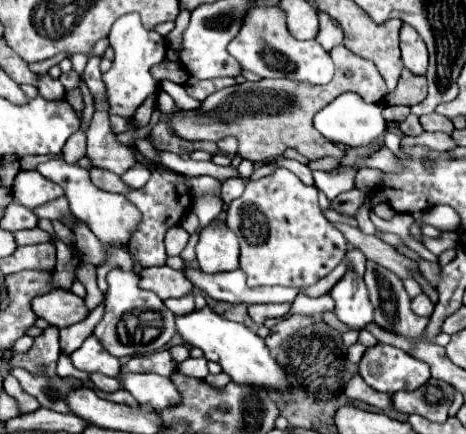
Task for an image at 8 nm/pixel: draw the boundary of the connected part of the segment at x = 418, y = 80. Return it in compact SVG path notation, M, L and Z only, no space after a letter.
M403 70L397 88L385 96L385 104L413 106L417 102L423 102L425 98L427 98L427 80L421 76L411 76L411 72Z

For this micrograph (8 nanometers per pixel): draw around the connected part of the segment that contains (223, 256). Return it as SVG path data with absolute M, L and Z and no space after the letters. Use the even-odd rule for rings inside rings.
M211 222L199 234L197 262L207 274L231 272L239 268L239 244L233 232L223 228L223 222Z

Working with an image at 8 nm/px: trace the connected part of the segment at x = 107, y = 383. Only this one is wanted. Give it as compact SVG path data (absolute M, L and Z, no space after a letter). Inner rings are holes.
M91 374L91 380L103 392L117 392L119 390L117 378L109 378L109 376L103 376L103 374Z

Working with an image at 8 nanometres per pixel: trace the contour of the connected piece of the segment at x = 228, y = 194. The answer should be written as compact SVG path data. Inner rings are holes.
M227 178L221 184L221 198L229 206L235 198L239 198L243 194L243 190L245 190L245 182L241 182L239 178Z

